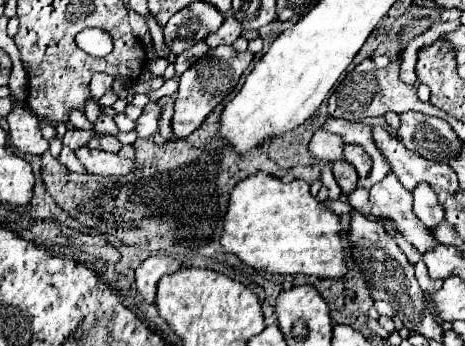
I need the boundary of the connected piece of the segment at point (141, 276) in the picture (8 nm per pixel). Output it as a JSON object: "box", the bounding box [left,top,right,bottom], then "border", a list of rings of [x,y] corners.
{"box":[135,256,181,304],"border":[[[167,256],[147,258],[145,262],[141,262],[141,266],[135,270],[135,284],[137,284],[137,290],[141,292],[141,296],[145,298],[145,302],[153,304],[159,278],[165,274],[173,274],[179,268],[181,268],[181,264],[177,264],[177,260],[169,260]]]}

